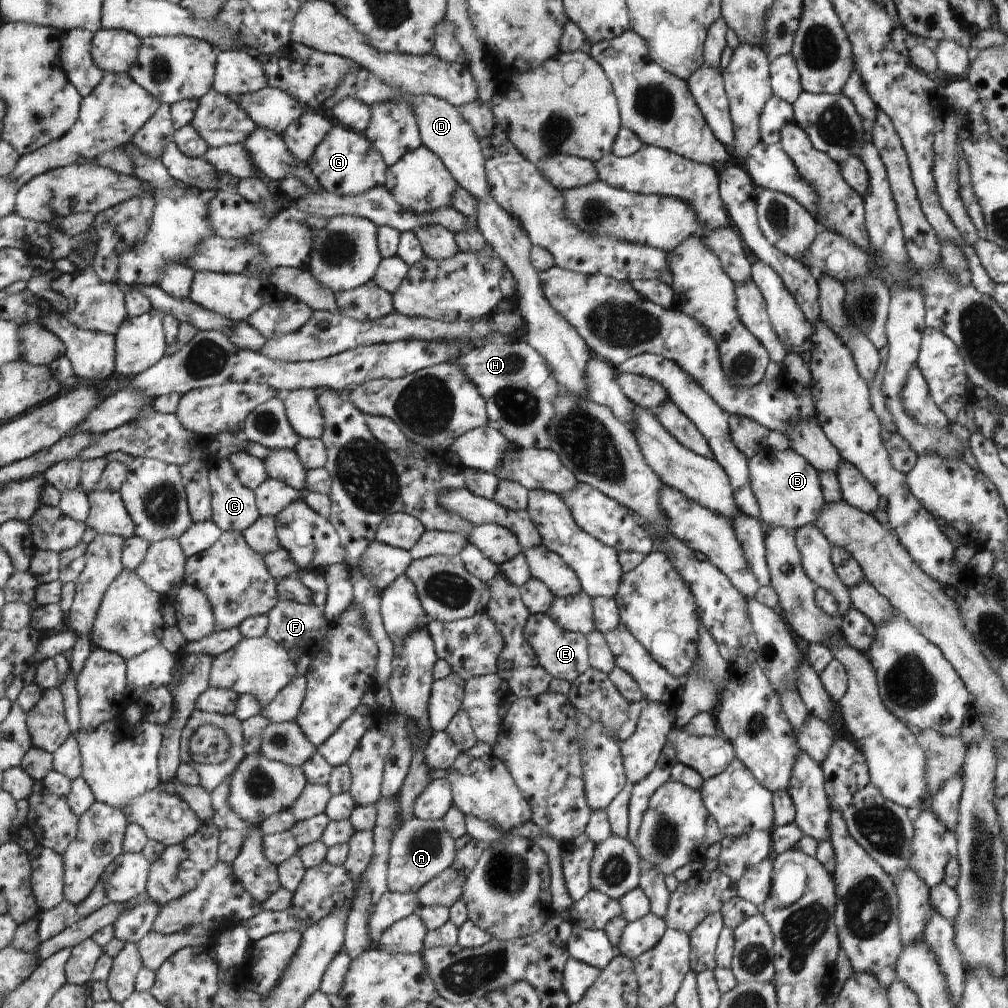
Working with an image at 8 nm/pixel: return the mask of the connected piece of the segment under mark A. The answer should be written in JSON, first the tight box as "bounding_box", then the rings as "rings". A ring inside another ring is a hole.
{"bounding_box":[387,818,455,892],"rings":[[[408,818],[394,832],[389,846],[387,886],[393,892],[417,892],[426,882],[441,874],[454,863],[455,840],[444,829],[443,820]]]}

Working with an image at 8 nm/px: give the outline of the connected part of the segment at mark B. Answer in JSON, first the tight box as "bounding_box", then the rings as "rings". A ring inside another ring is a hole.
{"bounding_box":[748,445,826,532],"rings":[[[765,445],[752,459],[748,459],[748,467],[750,468],[750,486],[758,500],[760,520],[765,529],[782,527],[796,532],[802,526],[811,525],[821,517],[822,508],[826,506],[821,474],[808,459],[798,454],[796,450],[776,451]]]}

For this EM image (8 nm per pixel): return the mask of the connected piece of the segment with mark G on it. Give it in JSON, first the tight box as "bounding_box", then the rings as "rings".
{"bounding_box":[308,126,388,196],"rings":[[[334,126],[332,130],[328,130],[328,134],[316,146],[308,166],[323,190],[342,196],[369,193],[376,186],[385,186],[388,181],[388,172],[381,152],[364,136],[360,136],[358,131],[354,132],[342,126]]]}

